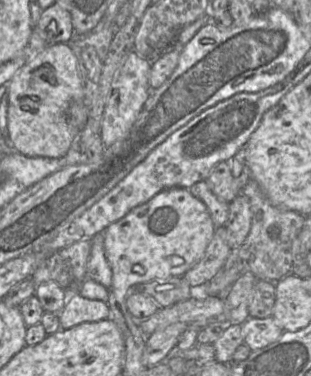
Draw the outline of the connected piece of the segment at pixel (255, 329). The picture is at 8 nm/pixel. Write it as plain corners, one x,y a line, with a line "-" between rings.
249,317
241,324
244,344
251,350
264,348
277,341
283,331
273,317
262,319

